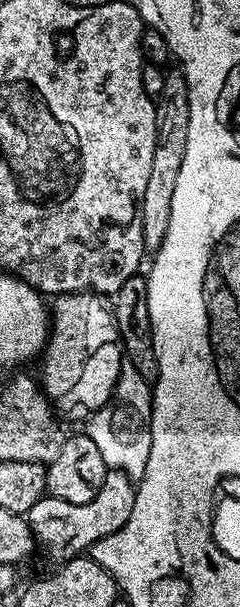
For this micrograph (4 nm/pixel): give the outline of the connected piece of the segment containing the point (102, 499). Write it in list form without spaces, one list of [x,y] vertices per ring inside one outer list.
[[[112,469],[107,472],[104,483],[100,483],[100,491],[96,491],[96,499],[92,499],[92,503],[64,503],[43,499],[24,516],[30,522],[30,530],[34,532],[35,542],[40,549],[54,563],[61,563],[85,554],[97,541],[120,531],[120,527],[128,523],[128,515],[132,515],[135,488],[135,482],[131,481],[128,474]]]

